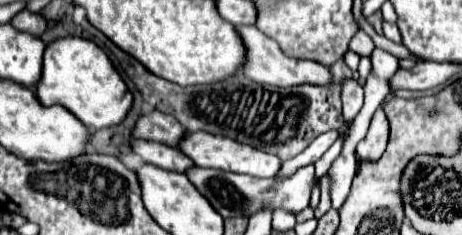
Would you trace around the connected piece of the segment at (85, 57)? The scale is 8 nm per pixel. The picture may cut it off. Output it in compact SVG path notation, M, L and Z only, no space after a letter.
M62 37L46 45L42 77L36 83L36 97L44 107L66 107L88 129L104 129L120 123L132 105L132 95L106 53L96 43L82 37Z

